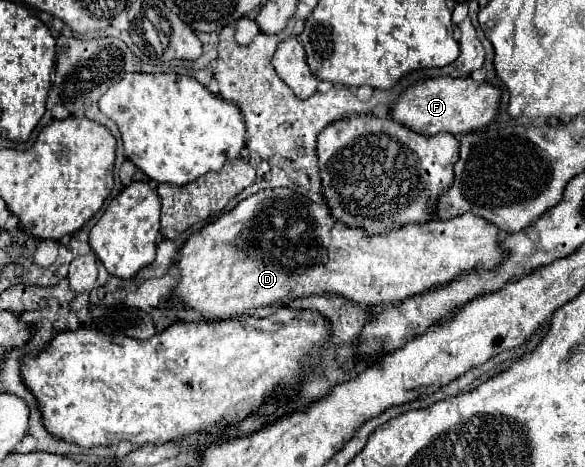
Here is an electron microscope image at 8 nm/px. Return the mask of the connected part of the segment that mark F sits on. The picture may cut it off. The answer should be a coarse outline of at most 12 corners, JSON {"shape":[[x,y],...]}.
{"shape":[[437,76],[407,88],[391,118],[419,134],[491,124],[501,90]]}

